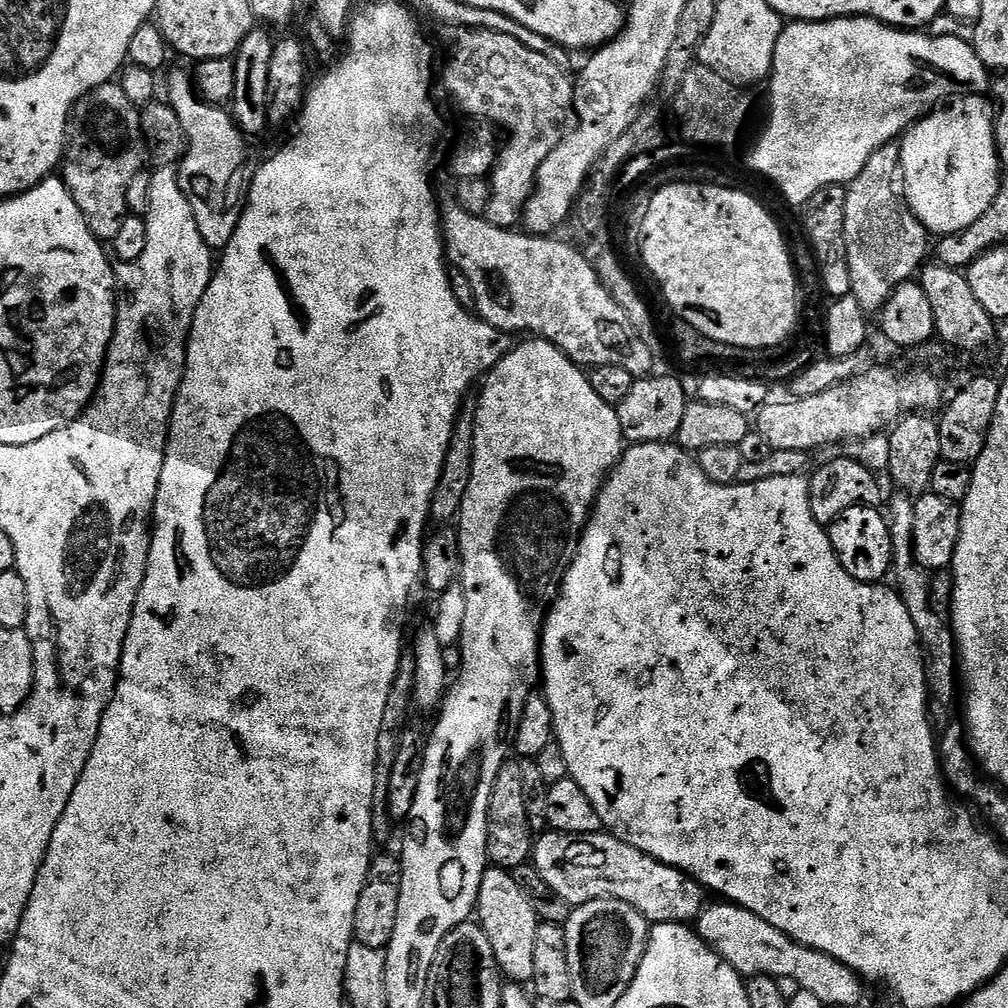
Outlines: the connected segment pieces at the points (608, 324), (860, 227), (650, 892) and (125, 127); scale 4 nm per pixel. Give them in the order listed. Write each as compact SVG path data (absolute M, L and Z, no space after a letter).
M459 202L451 203L445 203L442 208L446 256L462 270L462 274L466 274L466 278L470 278L476 299L475 311L480 319L500 332L528 332L524 334L548 340L581 366L617 364L622 366L622 370L630 370L630 374L637 378L643 378L653 371L654 353L631 325L626 310L607 292L591 259L587 260L574 245L556 240L560 238L533 236L524 230L499 228L485 217L470 214Z
M893 142L870 156L858 178L852 180L847 187L846 198L846 254L850 262L850 282L852 295L858 298L865 312L876 314L883 309L889 298L898 290L900 284L907 284L921 271L926 257L930 252L930 233L920 219L912 213L908 201L898 181L901 173L901 150L899 143Z
M601 830L594 834L545 831L535 837L530 862L538 870L538 874L542 874L546 886L550 886L550 890L554 890L554 894L566 898L566 902L573 906L602 898L614 898L634 906L634 910L638 910L648 919L649 925L688 924L695 921L706 907L706 899L704 900L706 890L694 877L688 876L682 870L678 870L666 862L658 862L658 858L622 842L619 836L608 830Z
M109 82L90 90L72 108L72 115L68 118L68 135L66 137L66 163L62 168L64 185L70 190L74 202L78 202L78 210L88 223L88 229L95 234L97 240L110 242L118 234L125 216L129 215L126 206L126 194L130 182L139 172L145 171L149 163L148 143L142 134L140 108L130 98L126 98L126 90L122 90L119 82Z

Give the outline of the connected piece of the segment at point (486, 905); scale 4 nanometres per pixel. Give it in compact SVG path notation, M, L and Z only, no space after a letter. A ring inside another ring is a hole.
M495 866L485 868L476 899L475 915L482 930L486 930L486 938L490 938L490 946L494 946L494 958L500 967L501 977L521 986L531 985L534 978L534 945L542 921L526 890L514 882L509 869Z

